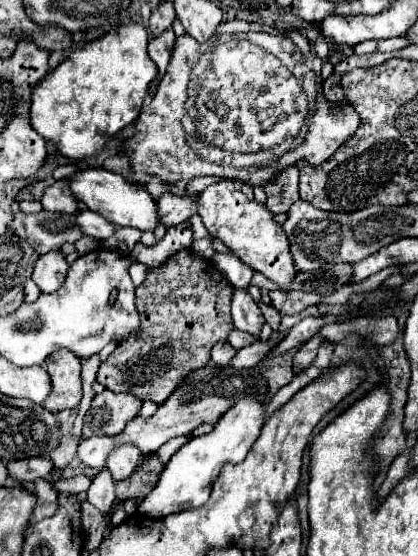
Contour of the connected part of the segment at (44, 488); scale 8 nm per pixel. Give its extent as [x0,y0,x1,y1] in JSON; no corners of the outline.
[30,479,58,525]

